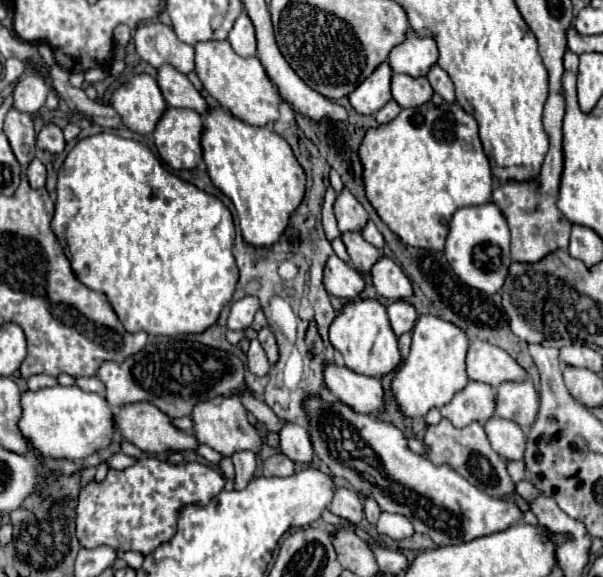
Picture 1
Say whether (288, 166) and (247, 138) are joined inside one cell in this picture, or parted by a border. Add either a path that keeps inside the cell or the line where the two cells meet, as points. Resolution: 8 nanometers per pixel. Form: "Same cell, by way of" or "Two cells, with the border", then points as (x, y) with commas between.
Same cell, by way of (287, 173), (259, 162)

